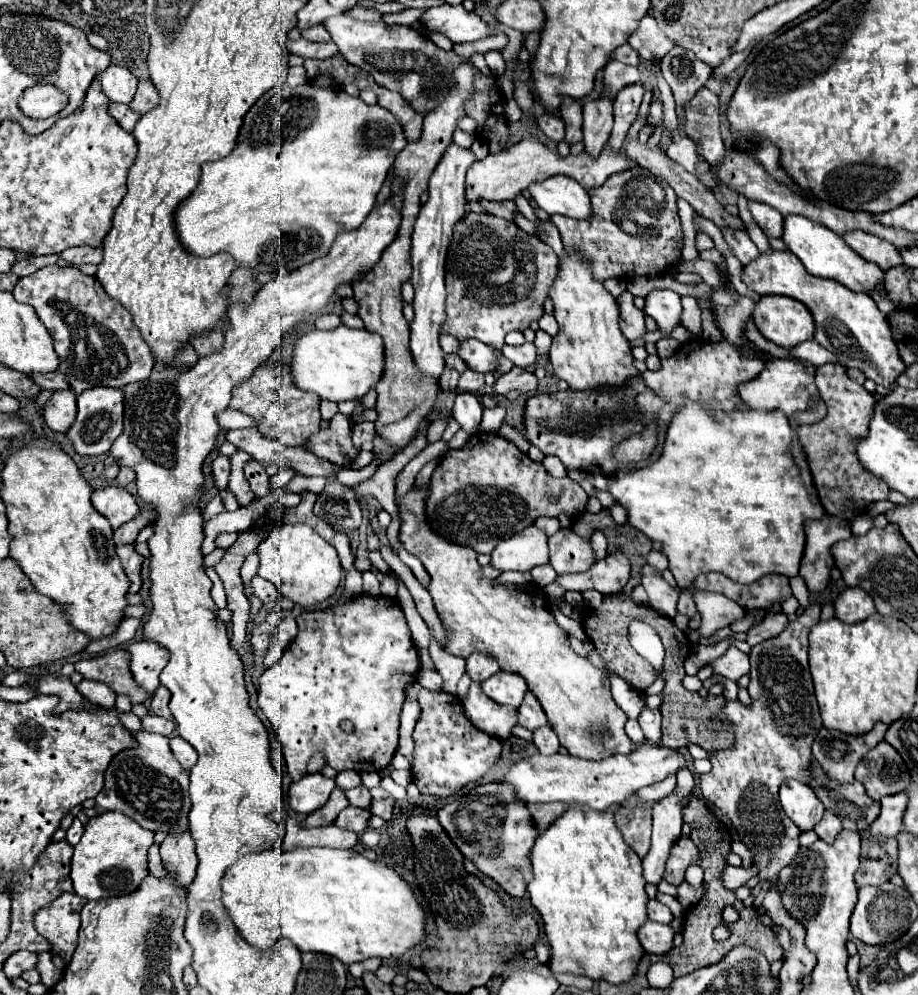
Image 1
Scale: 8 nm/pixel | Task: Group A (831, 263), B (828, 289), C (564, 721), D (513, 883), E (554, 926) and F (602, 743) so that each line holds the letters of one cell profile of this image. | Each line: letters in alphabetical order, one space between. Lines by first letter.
A
B
C F
D
E

